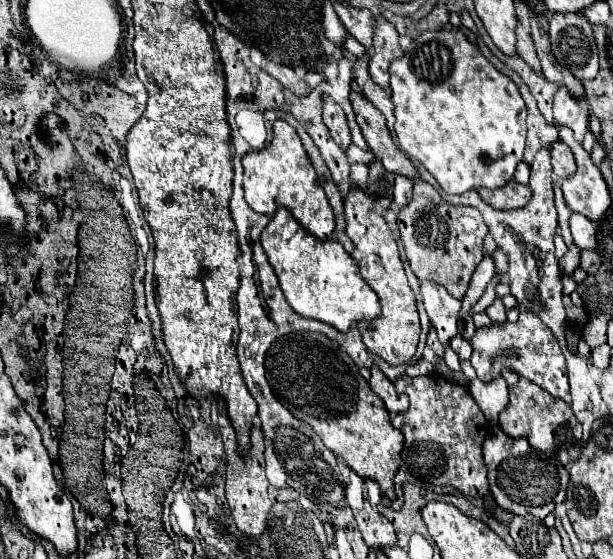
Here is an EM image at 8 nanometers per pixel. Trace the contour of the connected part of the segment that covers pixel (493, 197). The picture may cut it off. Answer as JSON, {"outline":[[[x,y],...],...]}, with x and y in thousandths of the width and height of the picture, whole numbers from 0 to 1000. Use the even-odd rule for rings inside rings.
{"outline":[[[830,324],[824,335],[814,338],[781,338],[781,349],[808,374],[847,374],[863,363],[866,338],[843,324]]]}

